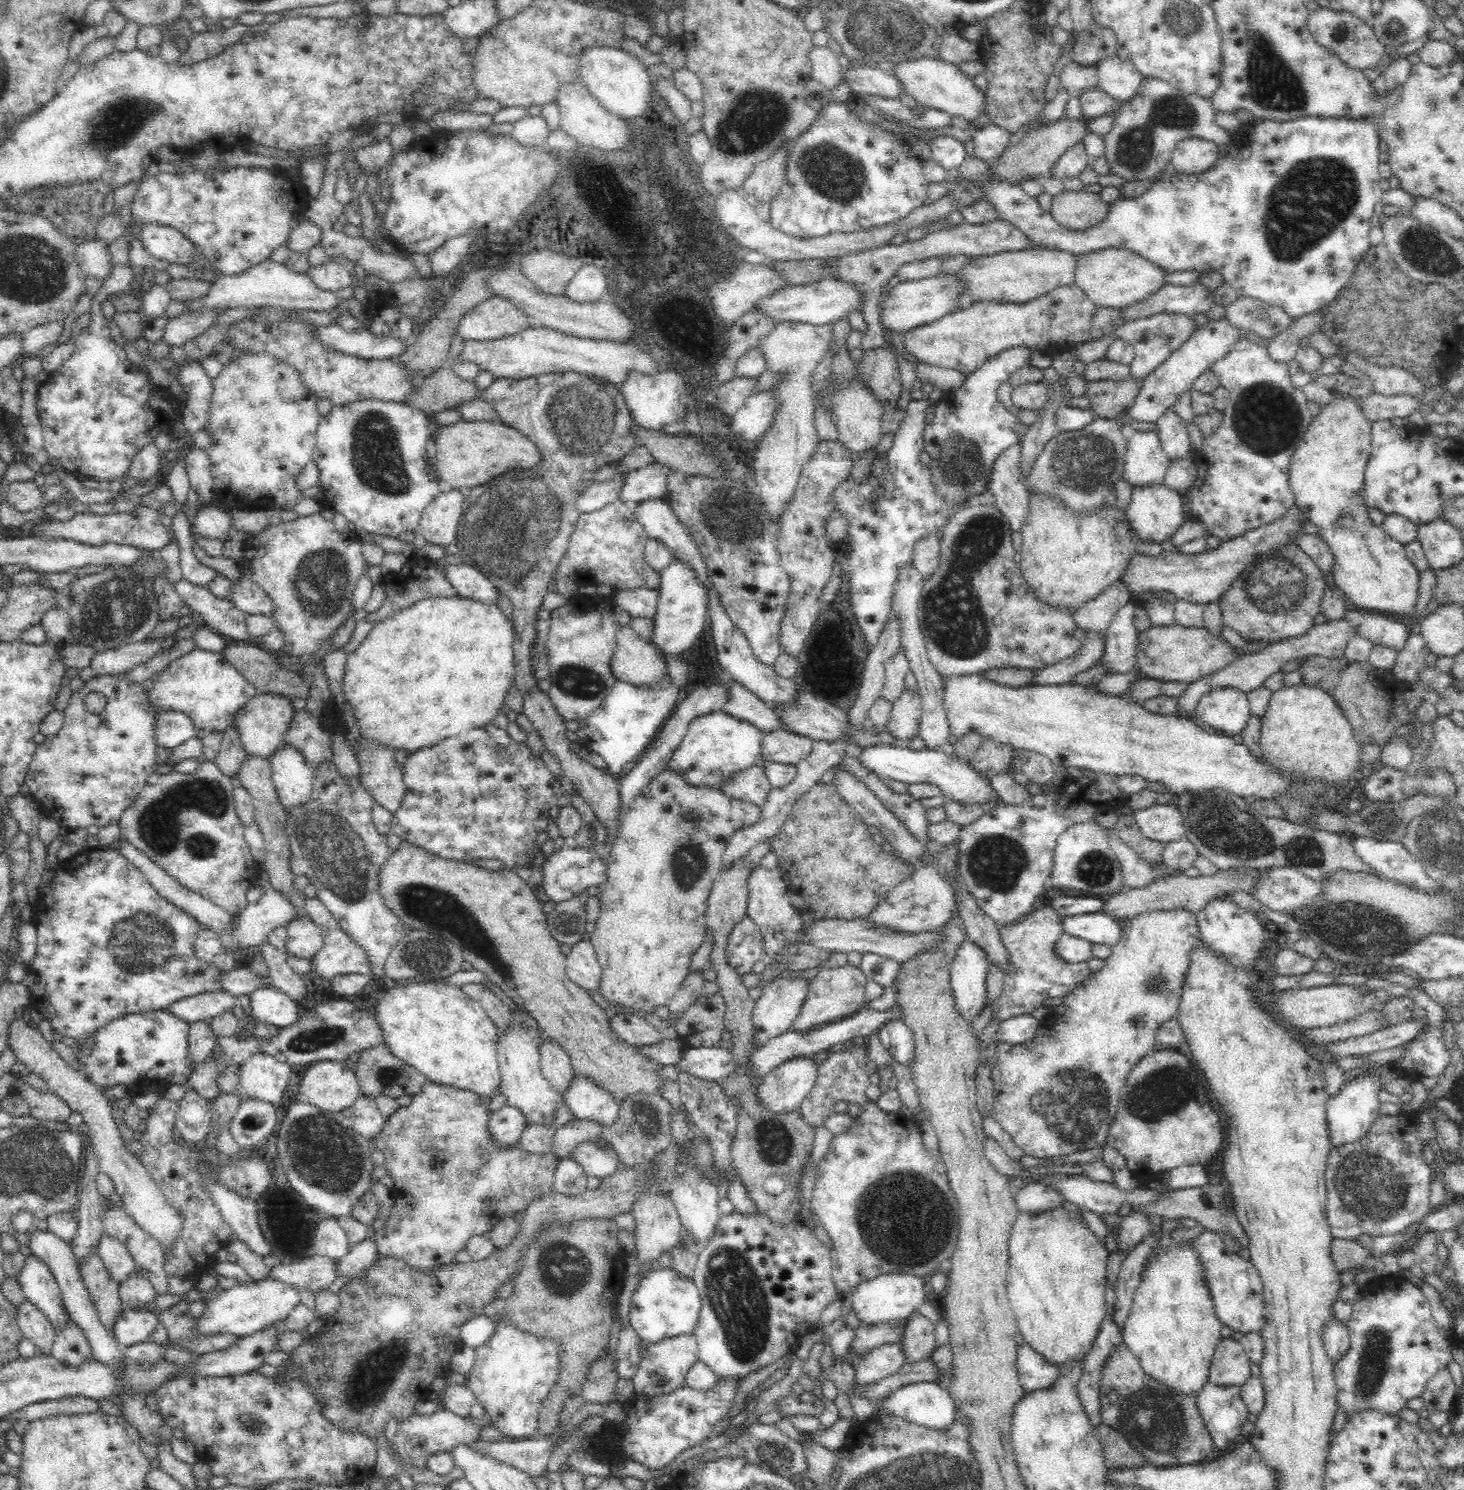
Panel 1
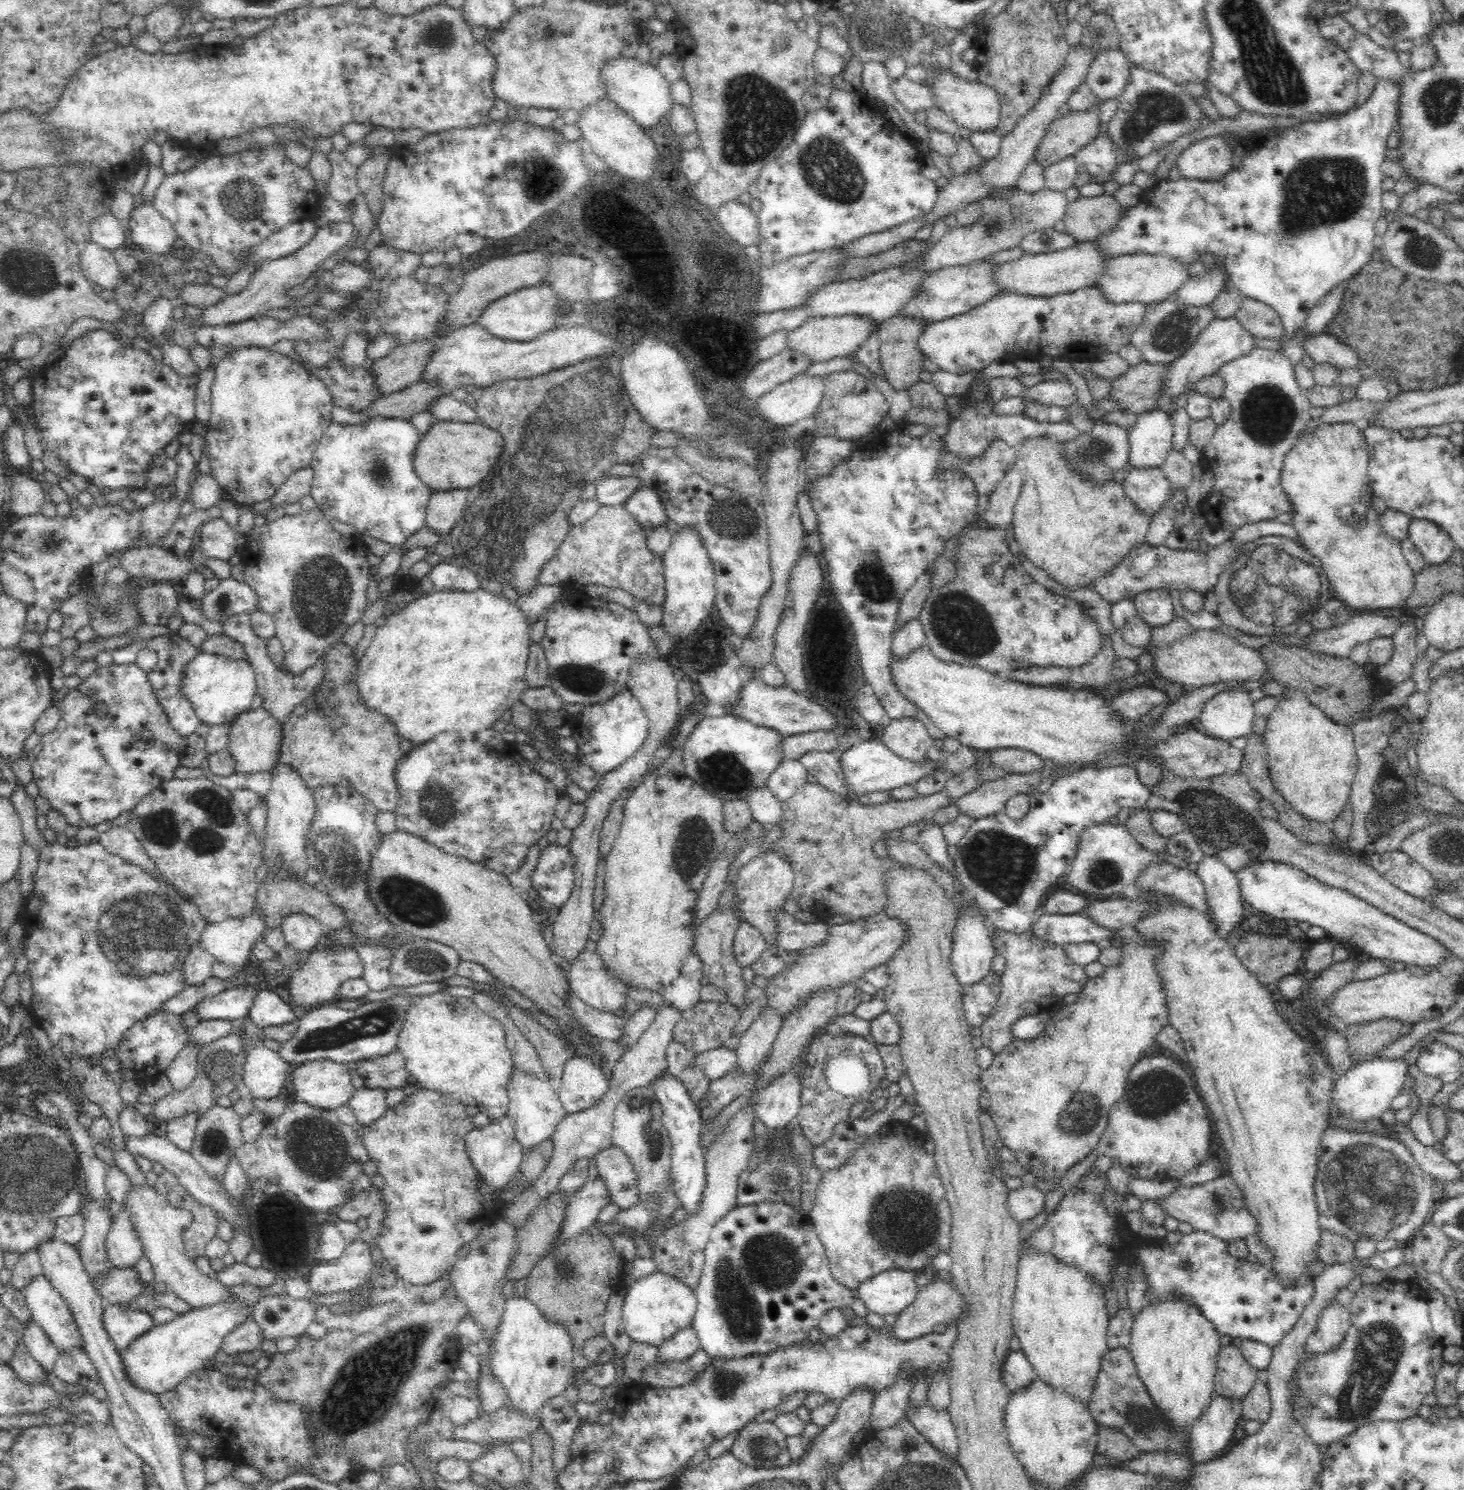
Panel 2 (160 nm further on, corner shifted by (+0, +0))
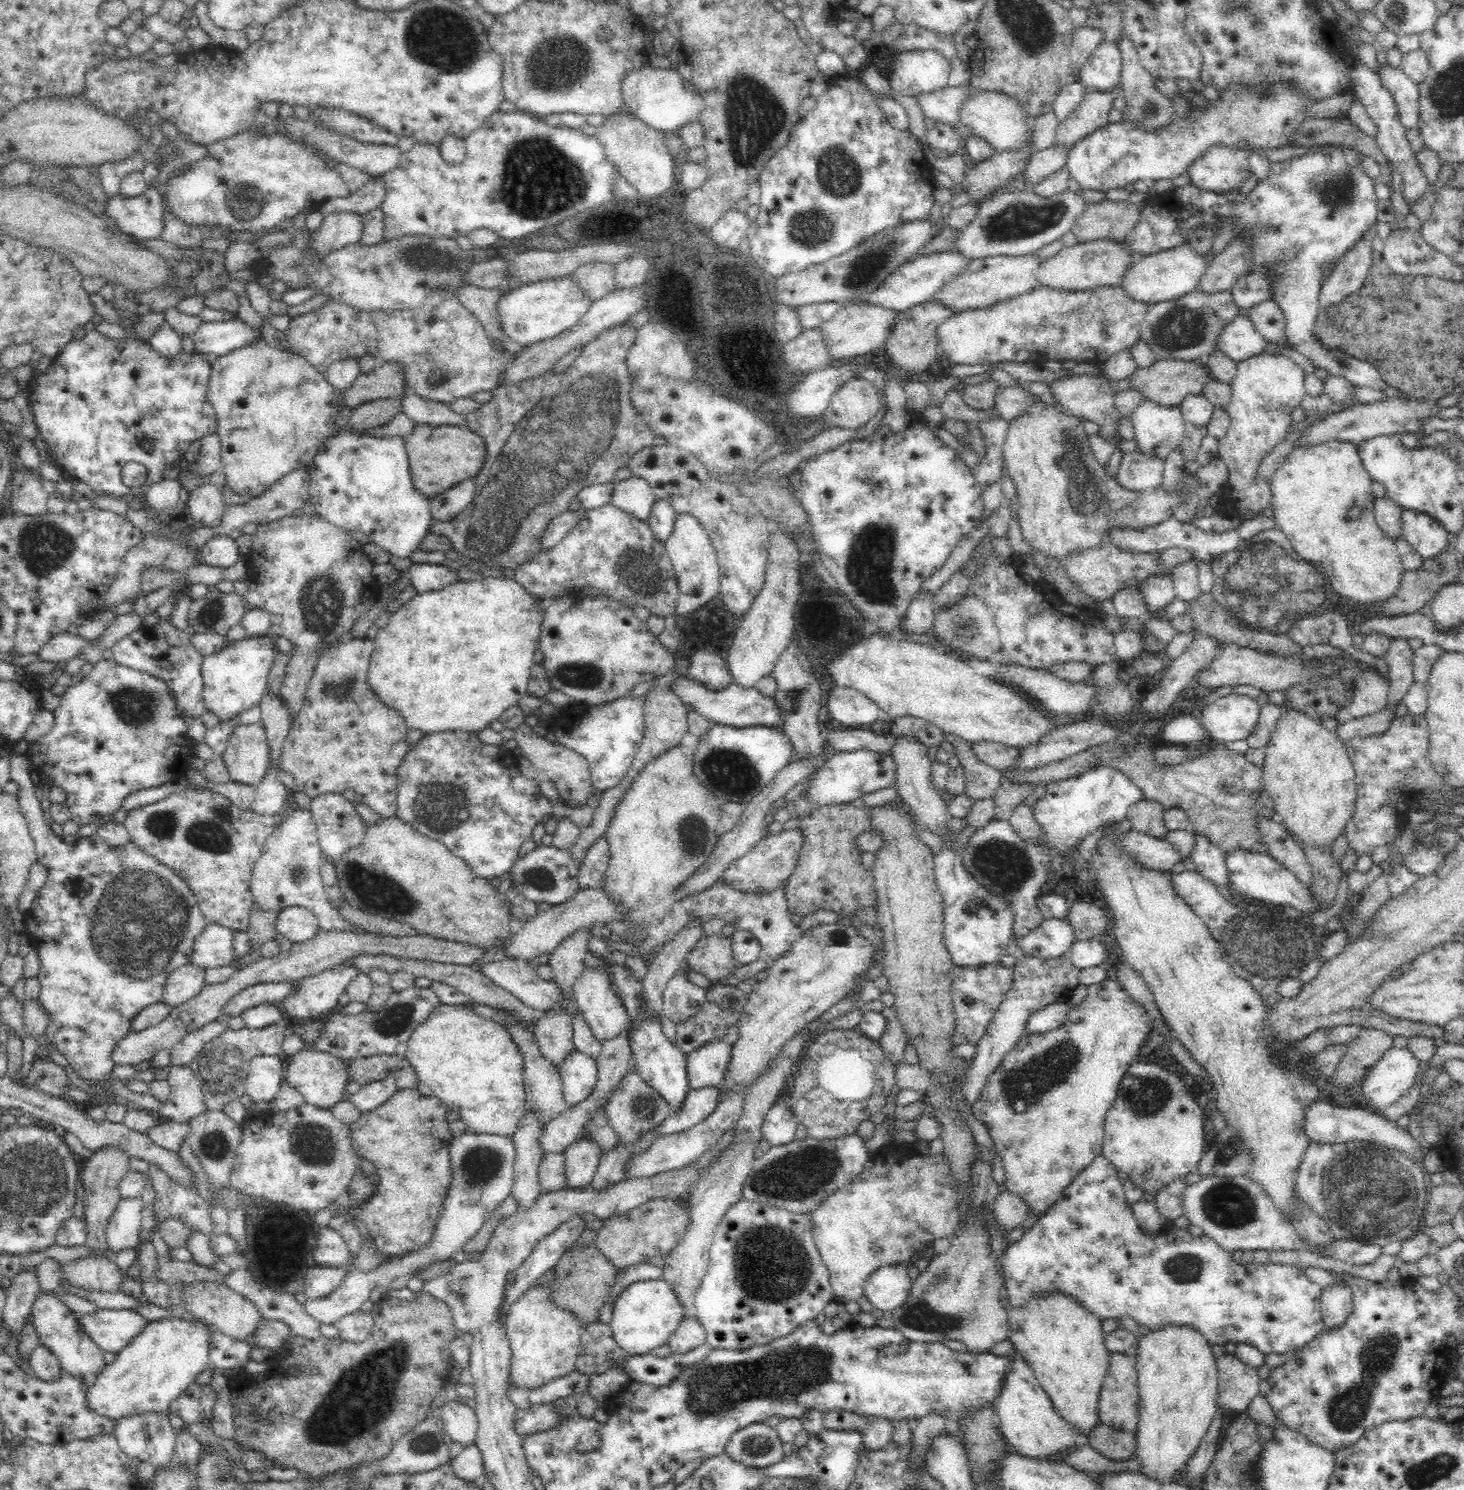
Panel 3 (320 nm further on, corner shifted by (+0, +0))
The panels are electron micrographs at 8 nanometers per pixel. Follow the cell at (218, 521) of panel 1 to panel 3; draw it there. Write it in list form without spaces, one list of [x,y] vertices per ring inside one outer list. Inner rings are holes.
[[[228,535],[214,536],[199,549],[199,562],[207,566],[228,568],[242,558],[235,540]]]

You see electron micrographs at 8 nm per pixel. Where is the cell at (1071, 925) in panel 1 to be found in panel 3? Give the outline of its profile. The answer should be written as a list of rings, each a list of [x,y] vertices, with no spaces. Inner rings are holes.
[[[1043,919],[1027,935],[1016,939],[1016,945],[1024,955],[1042,959],[1062,956],[1074,942],[1072,926],[1066,919]]]

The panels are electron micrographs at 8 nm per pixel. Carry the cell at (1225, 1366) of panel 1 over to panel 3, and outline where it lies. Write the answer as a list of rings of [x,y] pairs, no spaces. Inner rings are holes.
[[[1222,1355],[1217,1358],[1218,1396],[1221,1410],[1246,1411],[1252,1399],[1259,1394],[1258,1368],[1238,1360],[1236,1356]]]

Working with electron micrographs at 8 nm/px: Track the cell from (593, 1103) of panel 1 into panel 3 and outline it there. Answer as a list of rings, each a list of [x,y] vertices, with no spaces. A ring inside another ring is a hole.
[[[575,1049],[558,1068],[564,1101],[570,1107],[578,1105],[593,1092],[598,1081],[596,1062]]]

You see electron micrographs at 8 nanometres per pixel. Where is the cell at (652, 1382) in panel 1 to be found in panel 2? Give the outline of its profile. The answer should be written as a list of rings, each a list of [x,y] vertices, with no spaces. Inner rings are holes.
[[[686,1326],[686,1328],[673,1334],[668,1340],[665,1340],[660,1346],[657,1346],[657,1360],[659,1362],[686,1360],[700,1347],[701,1342],[694,1327]]]

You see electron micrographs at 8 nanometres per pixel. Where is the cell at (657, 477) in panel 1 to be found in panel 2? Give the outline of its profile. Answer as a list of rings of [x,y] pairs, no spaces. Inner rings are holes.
[[[634,475],[628,477],[606,476],[596,483],[595,497],[598,506],[614,506],[623,504],[624,500],[634,492],[634,488],[643,482]]]

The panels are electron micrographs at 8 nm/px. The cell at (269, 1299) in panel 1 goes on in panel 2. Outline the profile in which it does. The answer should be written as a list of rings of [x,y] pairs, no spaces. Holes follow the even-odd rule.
[[[228,1302],[208,1308],[196,1308],[177,1314],[166,1324],[154,1325],[121,1351],[124,1375],[140,1388],[158,1396],[176,1388],[195,1370],[206,1366],[218,1350],[224,1337],[251,1316],[251,1308],[244,1302]]]

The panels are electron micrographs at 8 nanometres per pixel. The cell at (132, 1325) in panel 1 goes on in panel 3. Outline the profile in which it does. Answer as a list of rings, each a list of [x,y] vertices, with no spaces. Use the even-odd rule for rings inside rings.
[[[98,1309],[92,1314],[80,1315],[76,1323],[81,1325],[103,1352],[119,1353],[149,1323],[132,1309]]]

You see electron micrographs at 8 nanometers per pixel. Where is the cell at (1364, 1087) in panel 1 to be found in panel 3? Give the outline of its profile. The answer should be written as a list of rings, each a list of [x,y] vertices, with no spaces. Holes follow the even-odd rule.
[[[1407,1047],[1390,1048],[1384,1053],[1382,1059],[1374,1064],[1374,1068],[1367,1072],[1368,1074],[1366,1074],[1360,1088],[1356,1088],[1362,1093],[1363,1104],[1382,1113],[1387,1107],[1395,1104],[1404,1094],[1409,1092],[1420,1068],[1421,1061]]]

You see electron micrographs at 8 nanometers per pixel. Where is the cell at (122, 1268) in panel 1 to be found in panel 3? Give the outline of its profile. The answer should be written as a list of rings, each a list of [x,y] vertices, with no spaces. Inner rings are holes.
[[[121,1197],[115,1211],[108,1218],[106,1237],[109,1247],[114,1252],[125,1248],[135,1249],[140,1242],[142,1230],[143,1202],[141,1197]]]

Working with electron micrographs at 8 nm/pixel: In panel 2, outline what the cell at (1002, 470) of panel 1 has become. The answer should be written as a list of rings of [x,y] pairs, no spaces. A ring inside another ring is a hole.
[[[994,438],[980,456],[968,460],[954,456],[952,452],[942,454],[942,468],[957,468],[973,480],[979,494],[991,494],[1002,482],[1008,469],[1013,466],[1014,451],[1001,438]]]

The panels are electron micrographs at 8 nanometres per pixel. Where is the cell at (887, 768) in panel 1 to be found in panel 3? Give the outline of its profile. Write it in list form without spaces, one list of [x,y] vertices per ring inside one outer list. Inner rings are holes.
[[[856,749],[850,752],[836,753],[829,758],[808,780],[807,787],[801,793],[810,803],[833,805],[850,803],[864,794],[896,785],[896,765],[892,755]]]

